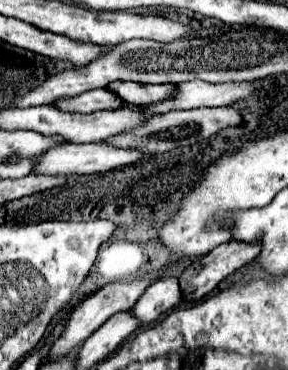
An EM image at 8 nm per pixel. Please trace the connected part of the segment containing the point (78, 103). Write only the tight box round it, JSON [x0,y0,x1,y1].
[53,89,123,113]

